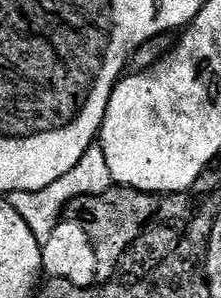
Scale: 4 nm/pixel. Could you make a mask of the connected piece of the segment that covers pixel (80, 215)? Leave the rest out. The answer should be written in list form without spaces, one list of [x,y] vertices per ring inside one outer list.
[[[113,186],[94,195],[85,195],[71,199],[66,206],[63,218],[66,222],[78,222],[91,240],[95,249],[96,272],[100,281],[110,281],[121,253],[128,251],[129,240],[139,230],[141,224],[141,210],[149,210],[151,200],[143,200],[141,191],[129,187]]]

